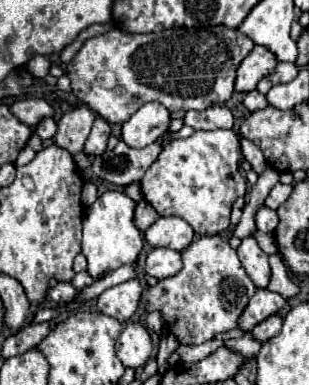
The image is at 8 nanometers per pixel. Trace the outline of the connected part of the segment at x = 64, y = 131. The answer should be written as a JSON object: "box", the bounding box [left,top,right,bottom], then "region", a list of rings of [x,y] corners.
{"box":[54,105,96,153],"region":[[[78,105],[66,111],[58,121],[58,133],[54,135],[54,143],[58,147],[64,147],[68,153],[82,151],[94,125],[94,119],[96,113],[90,111],[86,105]]]}

